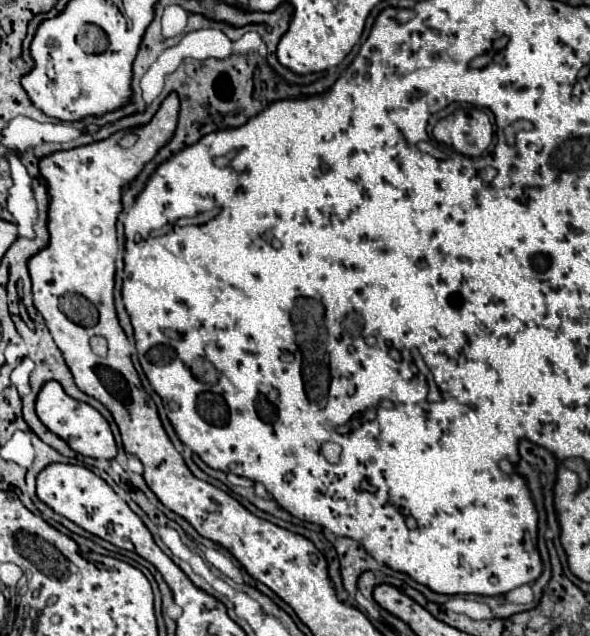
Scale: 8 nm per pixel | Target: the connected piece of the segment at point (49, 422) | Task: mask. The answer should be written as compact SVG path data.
M49 380L41 386L37 402L35 402L35 410L37 410L39 420L53 434L57 434L61 440L65 440L75 452L89 456L89 458L107 458L107 460L115 458L117 446L115 446L115 440L113 440L107 420L89 404L85 404L85 402L81 404L81 402L73 400L71 396L67 396L67 392L55 380Z

